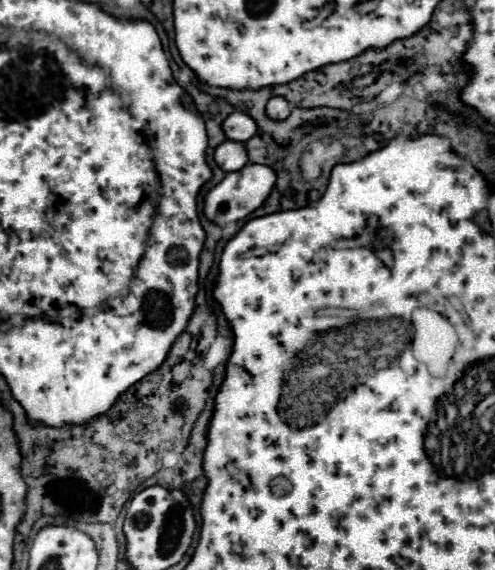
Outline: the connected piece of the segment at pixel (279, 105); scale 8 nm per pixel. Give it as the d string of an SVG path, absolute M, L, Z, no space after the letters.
M272 97L266 105L266 115L274 121L284 121L290 115L290 105L284 97Z

